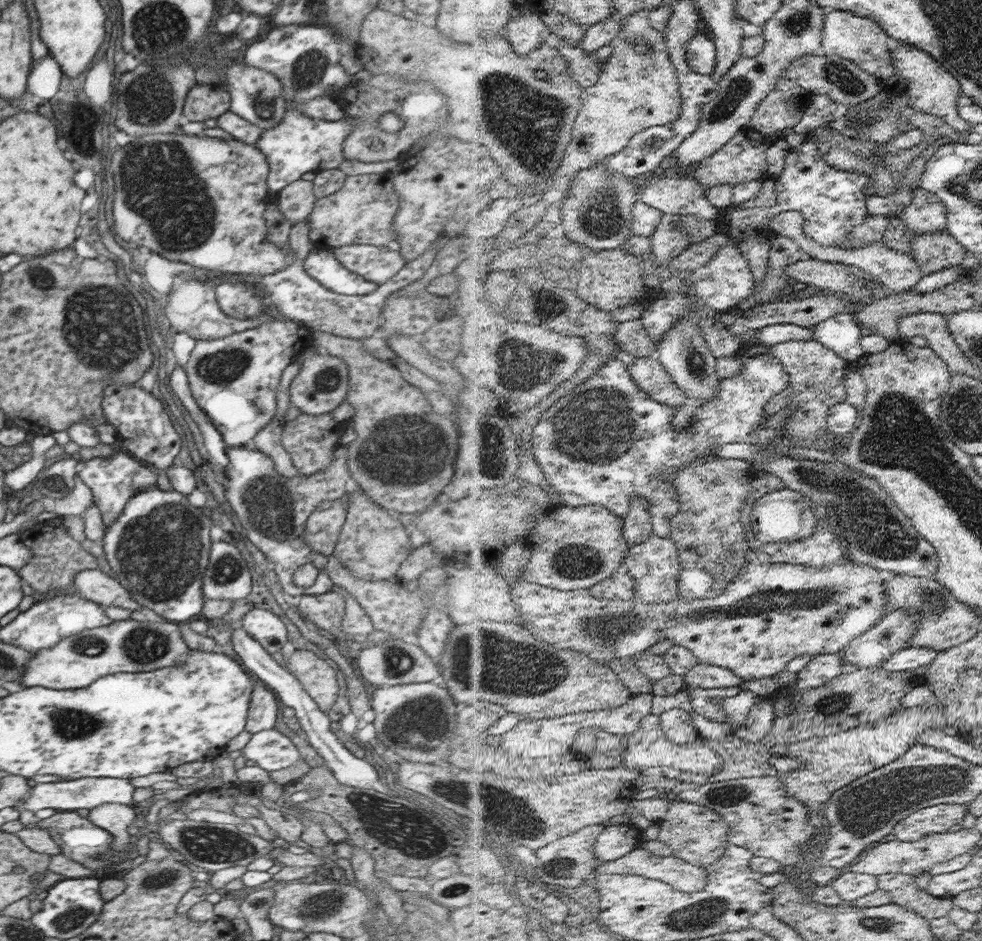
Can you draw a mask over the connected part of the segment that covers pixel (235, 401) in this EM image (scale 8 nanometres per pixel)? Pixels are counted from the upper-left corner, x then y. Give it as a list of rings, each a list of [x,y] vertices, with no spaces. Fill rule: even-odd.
[[[272,321],[268,324],[263,323],[260,326],[252,328],[252,330],[243,330],[239,333],[230,334],[230,336],[224,338],[217,338],[214,340],[197,340],[194,349],[191,352],[189,361],[185,365],[185,370],[187,374],[187,379],[189,386],[198,404],[198,407],[205,412],[209,417],[209,421],[220,431],[220,434],[224,438],[225,442],[228,442],[229,446],[246,446],[252,449],[256,449],[253,446],[253,439],[256,437],[256,434],[260,433],[260,430],[263,430],[276,415],[277,411],[277,393],[279,392],[280,380],[284,369],[293,362],[296,361],[296,356],[304,347],[311,346],[312,343],[312,334],[306,326],[303,324],[297,323],[296,321]]]

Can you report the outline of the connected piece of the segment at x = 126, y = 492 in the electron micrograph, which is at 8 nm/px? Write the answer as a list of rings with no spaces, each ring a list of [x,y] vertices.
[[[122,452],[109,458],[92,458],[92,460],[81,463],[78,476],[92,491],[94,505],[100,509],[105,526],[110,526],[114,521],[118,521],[118,515],[122,513],[122,509],[124,509],[126,502],[130,501],[130,497],[134,497],[138,491],[144,491],[146,487],[157,485],[158,477],[154,472],[150,472],[146,466],[142,466],[139,460]]]

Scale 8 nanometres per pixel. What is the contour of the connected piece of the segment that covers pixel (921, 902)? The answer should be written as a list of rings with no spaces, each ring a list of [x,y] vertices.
[[[888,873],[878,876],[880,888],[884,888],[893,895],[894,903],[914,909],[918,915],[926,920],[946,916],[952,910],[953,900],[950,897],[938,898],[920,890],[917,886],[915,874]]]

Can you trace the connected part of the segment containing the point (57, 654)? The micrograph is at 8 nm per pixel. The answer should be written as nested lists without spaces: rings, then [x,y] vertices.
[[[115,620],[109,625],[84,630],[62,639],[52,648],[38,649],[26,663],[23,687],[43,686],[54,690],[86,688],[96,679],[116,672],[148,672],[174,665],[190,648],[182,638],[181,625],[168,620],[157,622]]]

